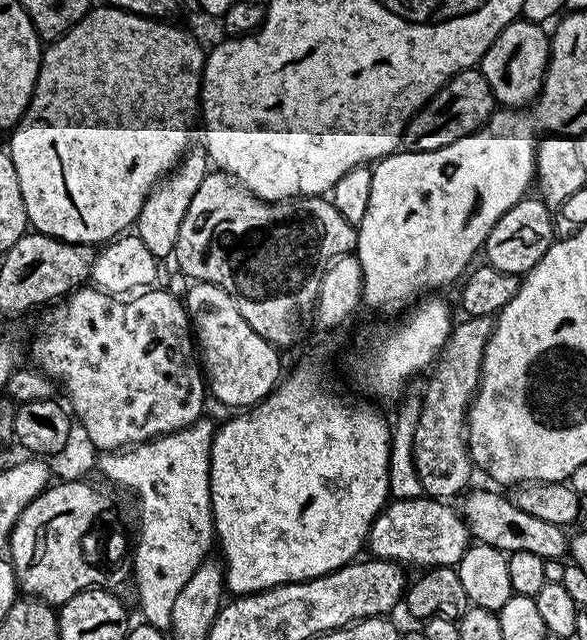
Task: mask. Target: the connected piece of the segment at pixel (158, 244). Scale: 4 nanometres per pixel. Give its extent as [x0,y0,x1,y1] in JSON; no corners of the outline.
[134,144,209,259]

